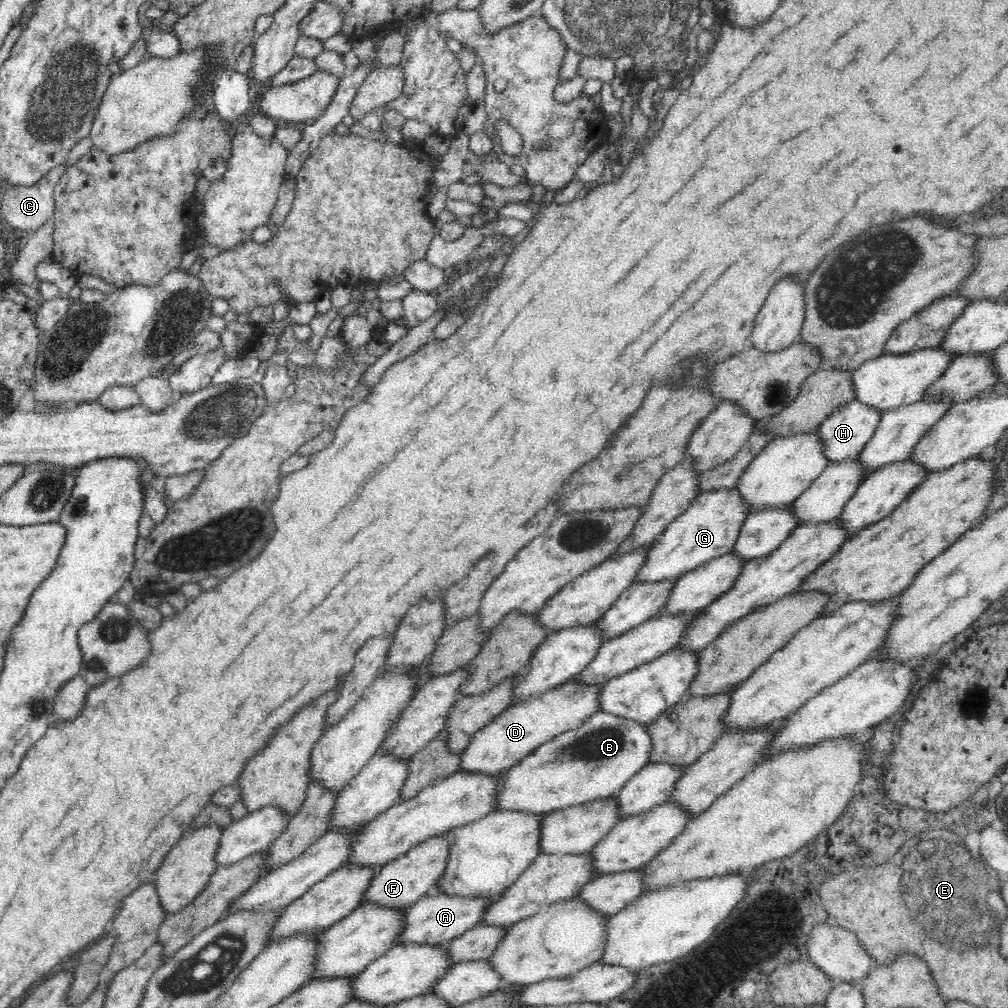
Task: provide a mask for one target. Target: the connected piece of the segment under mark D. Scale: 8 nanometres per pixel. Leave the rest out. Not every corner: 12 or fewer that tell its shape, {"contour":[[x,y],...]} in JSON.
{"contour":[[566,683],[477,730],[459,771],[497,776],[599,710]]}

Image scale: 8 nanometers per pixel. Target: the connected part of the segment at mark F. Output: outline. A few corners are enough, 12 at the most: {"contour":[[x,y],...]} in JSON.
{"contour":[[434,836],[369,878],[359,906],[407,909],[430,894],[450,836]]}

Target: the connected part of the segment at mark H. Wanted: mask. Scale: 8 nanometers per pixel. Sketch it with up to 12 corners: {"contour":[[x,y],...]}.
{"contour":[[856,400],[814,430],[829,463],[855,460],[880,412]]}

